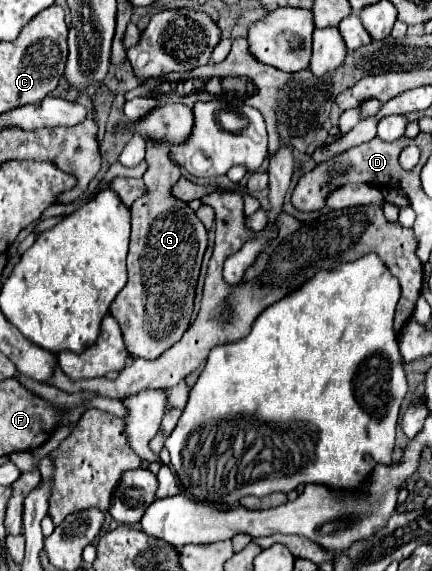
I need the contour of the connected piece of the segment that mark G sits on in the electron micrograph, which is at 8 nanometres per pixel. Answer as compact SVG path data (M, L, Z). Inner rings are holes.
M146 140L148 170L144 182L148 192L130 206L132 236L128 252L128 284L120 290L108 312L118 320L130 358L154 360L176 344L190 326L196 282L206 250L206 228L186 202L172 198L170 188L182 176L168 160L168 142Z

